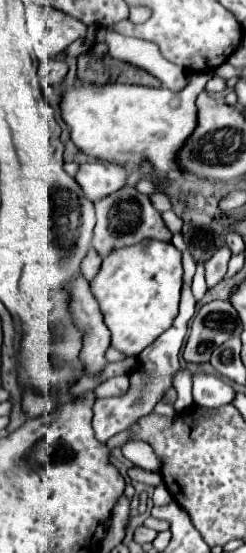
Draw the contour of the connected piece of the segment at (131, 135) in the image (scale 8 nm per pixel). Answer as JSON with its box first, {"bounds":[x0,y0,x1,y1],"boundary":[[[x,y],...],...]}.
{"bounds":[61,73,213,175],"boundary":[[[195,73],[181,91],[153,89],[141,85],[75,85],[65,91],[61,109],[63,119],[71,129],[73,143],[85,153],[101,161],[115,161],[119,165],[151,163],[163,175],[183,173],[179,165],[179,149],[197,125],[197,95],[205,89],[213,73]]]}

